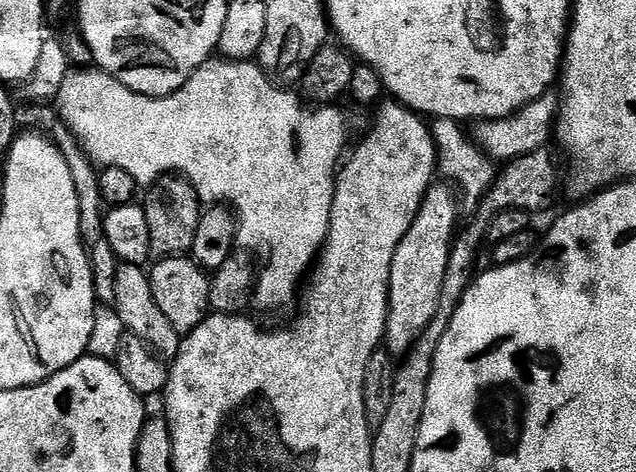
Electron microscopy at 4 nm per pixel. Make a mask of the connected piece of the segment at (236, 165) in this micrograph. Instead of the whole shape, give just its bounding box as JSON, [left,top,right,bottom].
[56,60,346,310]

